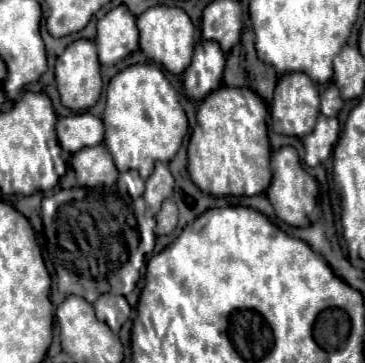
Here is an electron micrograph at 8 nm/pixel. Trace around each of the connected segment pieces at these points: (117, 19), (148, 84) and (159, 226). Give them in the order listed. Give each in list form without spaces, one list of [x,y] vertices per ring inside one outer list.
[[[125,4],[109,10],[97,22],[95,44],[99,50],[99,62],[103,66],[113,66],[137,50],[139,30],[135,26],[135,16]]]
[[[131,64],[115,74],[107,86],[107,106],[103,112],[105,146],[119,172],[139,170],[145,180],[155,162],[169,162],[187,134],[187,116],[179,104],[175,88],[153,64]]]
[[[165,200],[161,212],[155,218],[156,236],[171,234],[175,230],[175,226],[177,226],[177,206],[175,206],[175,202],[173,200]]]

